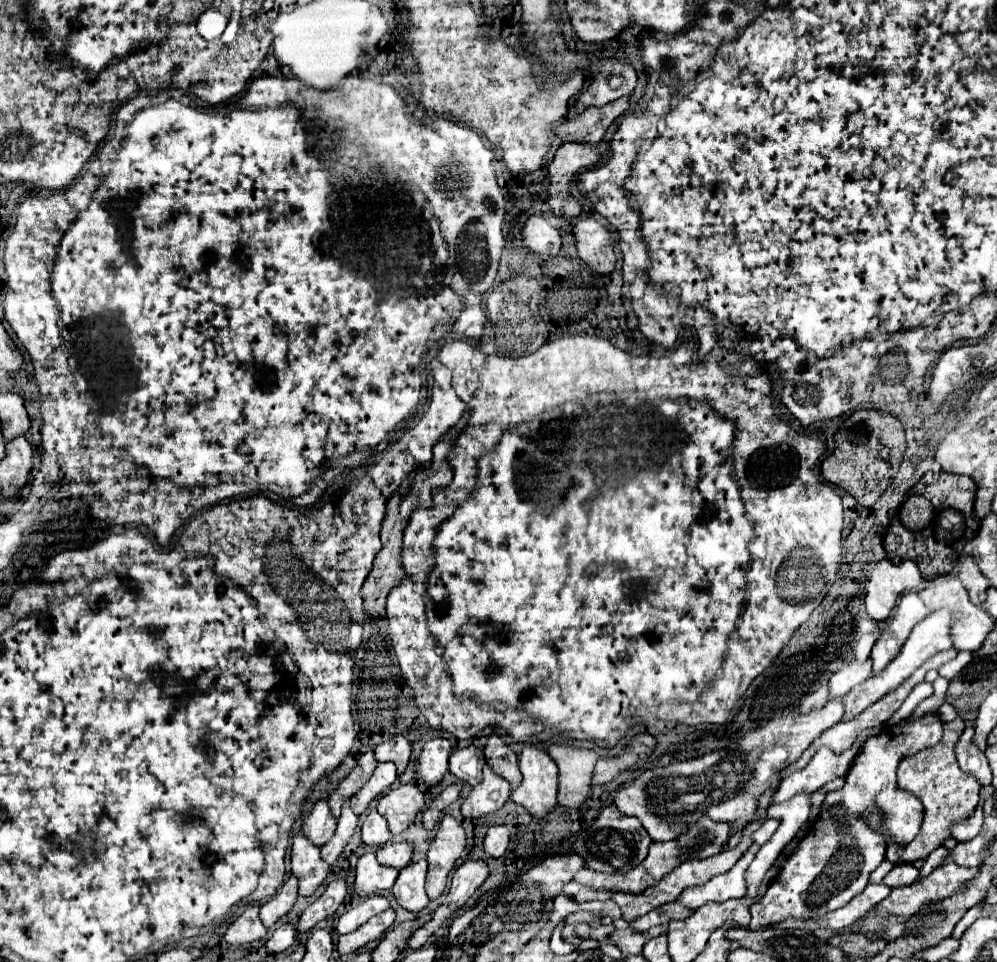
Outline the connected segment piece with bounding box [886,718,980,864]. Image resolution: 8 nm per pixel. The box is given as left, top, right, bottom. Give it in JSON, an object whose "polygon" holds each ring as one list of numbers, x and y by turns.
{"polygon":[[956,718,954,722,944,722,944,736,936,746,926,748,914,756,906,756,900,762,898,786,920,796,920,800,926,808,926,818,924,818,924,824,922,824,916,838,910,844,906,844,906,846,896,846,894,842,888,844,886,858,892,864,924,860,932,850,942,846,942,842,946,838,950,838,950,824,952,822,962,820,974,812,974,808,978,804,980,784,976,782,976,778,972,778,970,774,966,774,958,768,958,762,954,756,954,744,958,742,962,732,964,732,962,718]]}

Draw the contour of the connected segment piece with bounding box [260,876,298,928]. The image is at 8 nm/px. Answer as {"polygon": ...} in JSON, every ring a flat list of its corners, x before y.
{"polygon":[[290,876,282,884,282,888,276,892,276,896,260,906,262,924,266,928,272,928,282,916,286,916,292,910,296,898,298,898,298,880,294,876]]}

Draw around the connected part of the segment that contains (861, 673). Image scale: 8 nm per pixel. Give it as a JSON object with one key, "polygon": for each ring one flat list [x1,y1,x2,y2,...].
{"polygon":[[866,660,866,662,850,662,842,670,834,672,830,676,830,680,828,680,830,700,846,696,850,690,860,686,866,678,870,678,870,672,872,672,872,662,870,660]]}

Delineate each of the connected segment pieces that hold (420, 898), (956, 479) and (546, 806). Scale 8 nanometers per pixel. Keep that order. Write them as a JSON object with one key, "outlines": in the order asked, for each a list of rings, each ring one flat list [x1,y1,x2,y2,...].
{"outlines":[[[426,860,410,862,408,866,404,866,400,870,400,874,392,886,392,894,394,894,396,902,414,914,424,910,426,904,430,902,426,896,426,890,424,890,426,872,428,872]],[[926,472,920,482,910,490,910,494,922,494,924,498,928,498,932,502,932,506,936,508,936,512,944,510,944,508,960,508,960,512,966,518,966,524,976,524,978,528,978,520,974,518,974,498,976,498,976,484,968,478,968,476,958,476,958,474,948,474,948,472]],[[526,746,520,754,522,784,512,790,512,800,522,804,534,818,544,818,556,806,558,768,554,760,536,746]]]}

